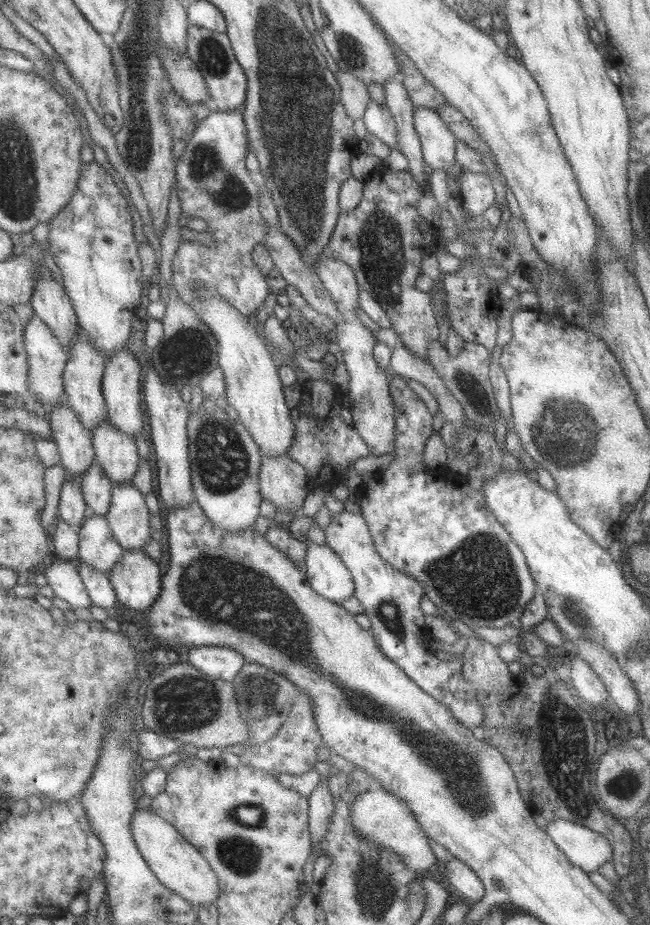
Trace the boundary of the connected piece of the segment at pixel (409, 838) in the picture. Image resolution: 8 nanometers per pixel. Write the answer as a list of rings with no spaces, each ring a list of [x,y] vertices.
[[[372,786],[358,790],[358,795],[352,804],[351,818],[358,834],[362,834],[363,837],[367,837],[369,841],[377,843],[379,847],[383,847],[387,851],[401,855],[402,861],[415,872],[429,870],[433,864],[441,862],[435,856],[435,852],[431,850],[429,837],[421,828],[408,804],[385,788]]]

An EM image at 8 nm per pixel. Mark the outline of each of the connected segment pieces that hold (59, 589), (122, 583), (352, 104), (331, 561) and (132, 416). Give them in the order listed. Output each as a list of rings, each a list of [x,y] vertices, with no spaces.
[[[54,557],[52,563],[45,569],[44,576],[53,588],[54,594],[71,604],[73,609],[90,609],[93,606],[76,561]]]
[[[125,548],[109,575],[120,603],[128,608],[148,611],[161,594],[161,566],[143,549]]]
[[[340,69],[337,78],[342,84],[342,101],[348,114],[354,120],[363,120],[372,101],[367,85],[352,72],[343,72]]]
[[[307,539],[307,573],[313,590],[341,604],[356,594],[354,574],[343,559],[329,546]]]
[[[127,348],[116,352],[107,360],[106,373],[104,375],[103,390],[108,406],[108,418],[114,422],[116,427],[125,431],[131,436],[140,433],[144,436],[143,426],[145,426],[145,418],[143,418],[143,393],[141,392],[141,378],[143,378],[143,366],[139,364],[137,356],[133,350]]]

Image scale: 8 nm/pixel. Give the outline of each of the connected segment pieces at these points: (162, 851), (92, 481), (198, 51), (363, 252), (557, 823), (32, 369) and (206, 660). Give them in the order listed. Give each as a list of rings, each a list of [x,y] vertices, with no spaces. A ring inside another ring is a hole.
[[[140,808],[134,812],[131,828],[141,855],[145,857],[151,870],[155,871],[163,886],[183,895],[183,898],[192,902],[196,908],[218,901],[222,887],[217,873],[202,852],[188,842],[172,822],[150,808]]]
[[[95,459],[90,469],[79,479],[89,508],[95,514],[106,517],[112,507],[114,482],[104,466]]]
[[[190,23],[188,29],[188,55],[198,63],[207,84],[210,86],[211,99],[215,101],[217,110],[243,108],[247,100],[248,76],[238,61],[233,42],[227,33],[207,30],[202,26]]]
[[[409,170],[391,171],[375,174],[365,184],[365,196],[361,204],[355,210],[342,212],[338,226],[331,238],[331,242],[325,248],[324,257],[335,258],[351,266],[357,275],[359,289],[371,292],[379,303],[384,304],[383,309],[391,318],[392,328],[402,339],[402,344],[412,350],[421,358],[430,358],[430,346],[432,342],[439,340],[439,320],[435,316],[432,293],[419,287],[419,279],[423,274],[423,258],[425,254],[433,254],[439,248],[440,236],[438,228],[427,222],[420,214],[416,204],[423,198],[422,188],[413,178]]]
[[[560,818],[549,821],[545,830],[555,845],[583,870],[595,872],[612,858],[611,844],[588,826]]]
[[[33,315],[26,324],[24,334],[29,361],[29,385],[43,401],[48,409],[55,405],[67,405],[67,391],[64,382],[64,373],[69,362],[70,354],[62,342],[54,335],[48,324],[38,315]]]
[[[225,646],[192,647],[184,656],[187,662],[208,676],[228,681],[233,681],[247,663],[238,650]]]

